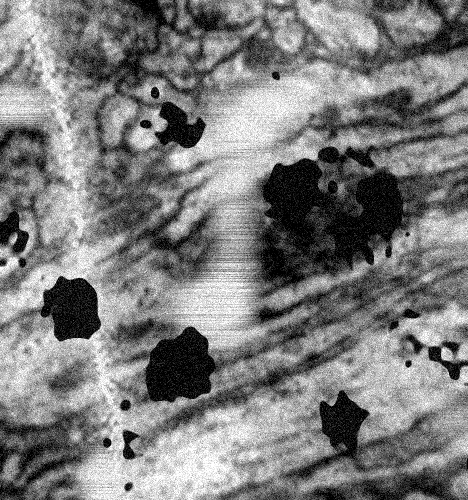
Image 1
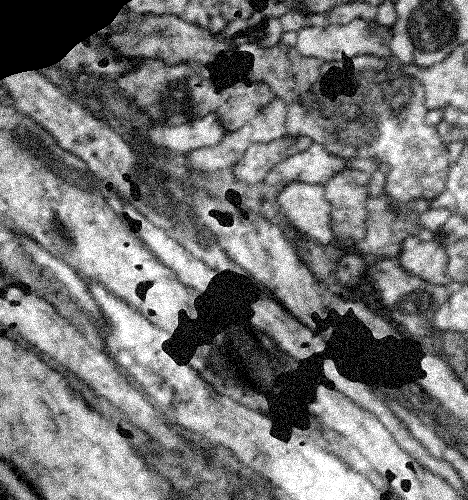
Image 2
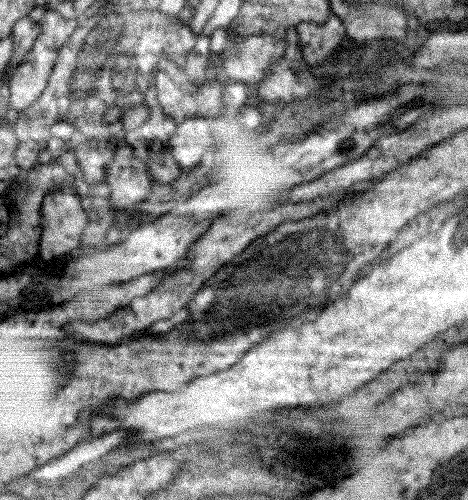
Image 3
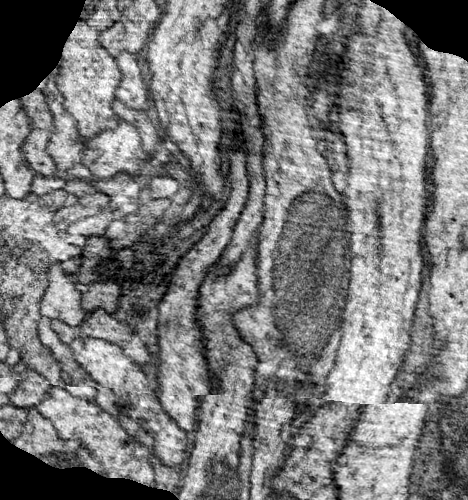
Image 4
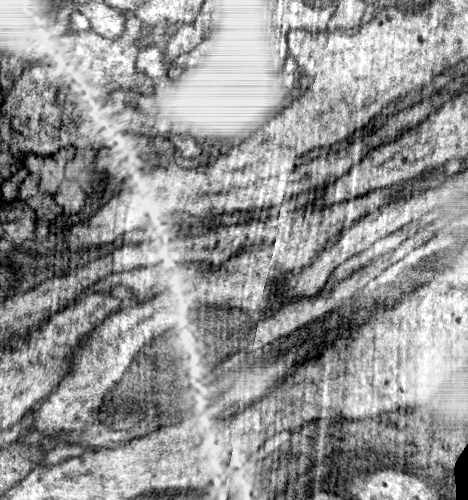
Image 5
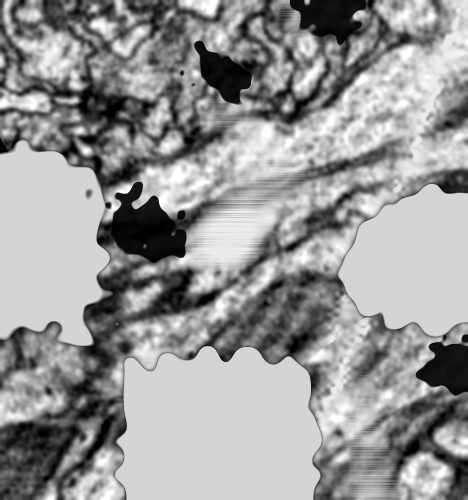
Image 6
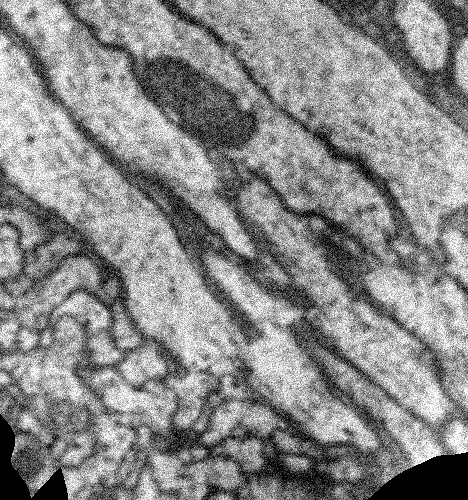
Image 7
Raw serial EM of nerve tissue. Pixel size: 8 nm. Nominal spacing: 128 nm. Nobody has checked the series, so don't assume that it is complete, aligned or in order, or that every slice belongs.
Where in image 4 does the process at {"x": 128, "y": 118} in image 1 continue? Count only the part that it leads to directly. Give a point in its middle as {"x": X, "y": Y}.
{"x": 102, "y": 263}

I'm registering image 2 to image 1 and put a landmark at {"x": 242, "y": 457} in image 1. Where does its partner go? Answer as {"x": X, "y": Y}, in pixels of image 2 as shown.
{"x": 57, "y": 463}

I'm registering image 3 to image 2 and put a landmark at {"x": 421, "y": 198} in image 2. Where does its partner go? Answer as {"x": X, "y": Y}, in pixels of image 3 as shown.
{"x": 192, "y": 46}

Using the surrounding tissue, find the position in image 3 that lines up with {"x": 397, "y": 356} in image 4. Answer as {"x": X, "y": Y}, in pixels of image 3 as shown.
{"x": 254, "y": 428}

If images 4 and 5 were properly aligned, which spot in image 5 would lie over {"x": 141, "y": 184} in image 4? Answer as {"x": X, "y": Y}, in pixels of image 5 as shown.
{"x": 180, "y": 134}

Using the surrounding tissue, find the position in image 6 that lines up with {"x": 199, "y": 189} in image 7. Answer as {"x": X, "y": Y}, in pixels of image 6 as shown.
{"x": 347, "y": 208}

